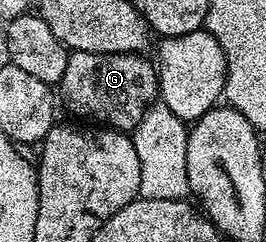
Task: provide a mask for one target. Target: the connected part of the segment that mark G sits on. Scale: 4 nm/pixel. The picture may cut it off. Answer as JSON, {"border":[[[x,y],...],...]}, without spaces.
{"border":[[[72,51],[67,60],[67,72],[63,72],[59,83],[59,98],[65,101],[65,106],[73,114],[81,118],[90,118],[105,128],[122,132],[131,132],[143,120],[150,106],[158,101],[157,67],[152,61],[140,54],[88,54],[87,52]]]}

